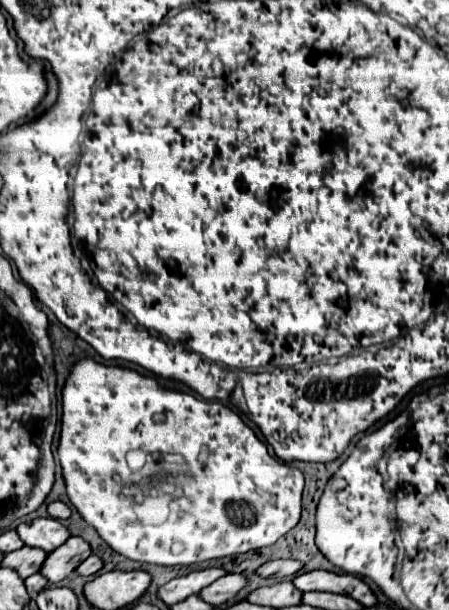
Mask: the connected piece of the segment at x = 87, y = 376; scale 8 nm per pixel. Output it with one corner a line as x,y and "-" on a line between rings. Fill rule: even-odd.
91,359
79,361
73,369
71,375
63,387
63,425
61,425
61,439
59,439
59,461
63,467
63,477
67,483
67,495
71,503
77,507
81,517
97,529
101,539
117,553
143,561
143,563
155,563
155,565
193,565
209,559
221,559
227,555
235,553
247,553
251,549
259,549
265,545
273,545
279,537
283,537
289,529
293,529
299,523
301,517
301,493
303,493
303,473
295,467
289,467
287,463
271,457
267,453
267,447
255,437
255,433
241,421
237,413
233,413
229,407
217,403
217,401
205,401
197,399
189,393
179,393
171,389
159,387
157,379
139,375
137,371
131,369
121,369
121,367
105,367
99,365
-
129,449
145,449
153,459
149,459
149,465
143,467
141,471
133,473
127,467
125,453
-
177,453
185,459
183,465
167,465
163,459
157,459
161,455
-
231,517
247,517
247,527
239,525

